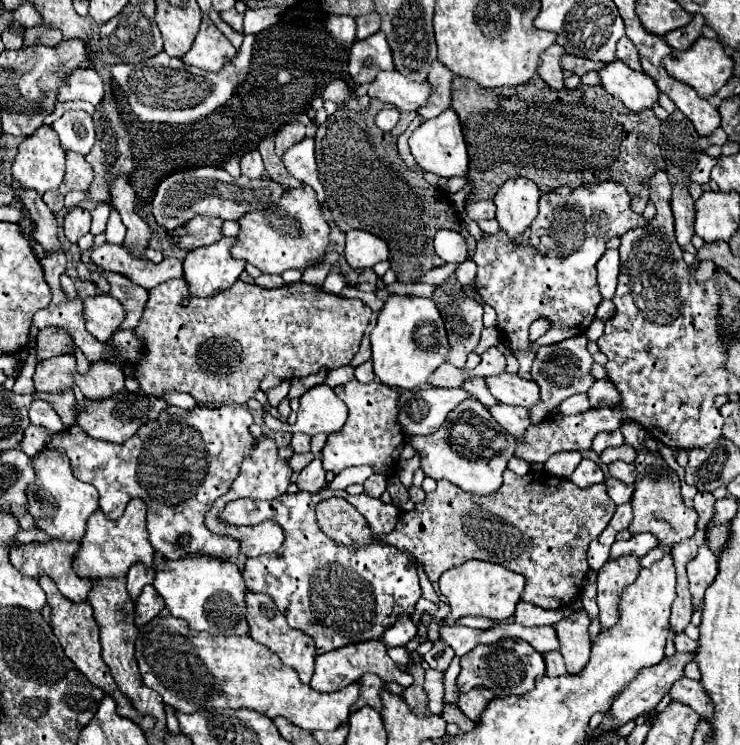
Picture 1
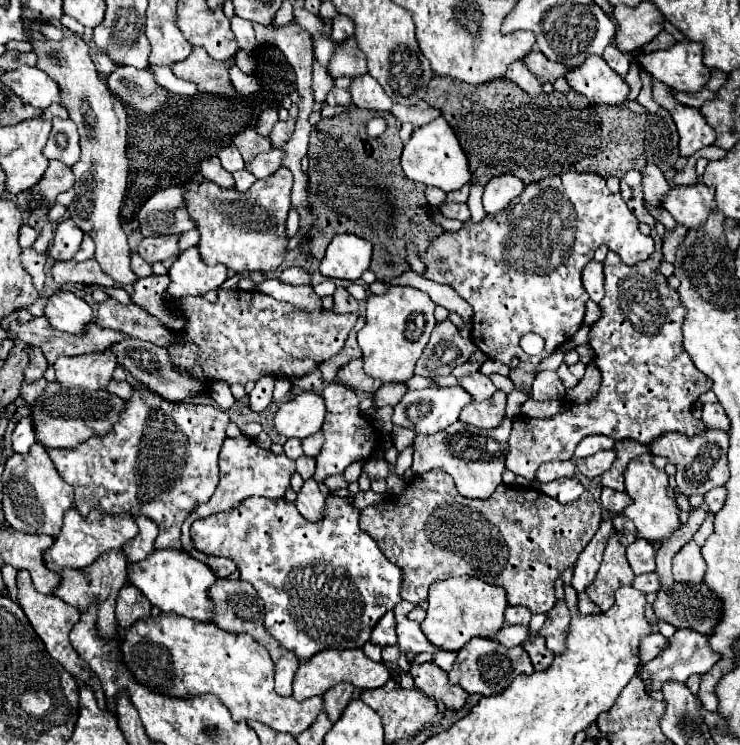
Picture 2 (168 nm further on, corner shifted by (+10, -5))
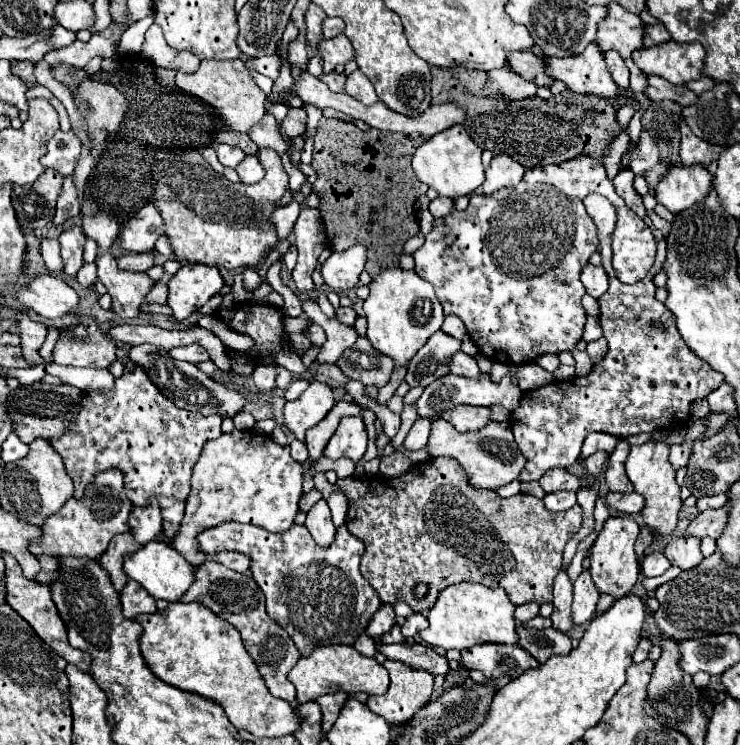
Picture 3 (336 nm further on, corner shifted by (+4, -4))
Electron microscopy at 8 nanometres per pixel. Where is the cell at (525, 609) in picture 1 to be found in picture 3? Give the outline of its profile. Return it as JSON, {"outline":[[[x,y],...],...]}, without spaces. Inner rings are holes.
{"outline":[[[524,603],[520,607],[516,607],[516,619],[526,623],[530,619],[534,619],[538,615],[538,605],[536,603]]]}

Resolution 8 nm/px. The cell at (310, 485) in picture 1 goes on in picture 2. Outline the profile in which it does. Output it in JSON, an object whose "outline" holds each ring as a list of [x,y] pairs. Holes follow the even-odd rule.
{"outline":[[[308,478],[308,480],[304,480],[304,486],[302,486],[300,492],[298,492],[296,508],[298,508],[298,512],[300,512],[306,520],[316,522],[316,520],[322,518],[324,500],[326,500],[326,498],[320,494],[316,480],[314,480],[314,478]]]}

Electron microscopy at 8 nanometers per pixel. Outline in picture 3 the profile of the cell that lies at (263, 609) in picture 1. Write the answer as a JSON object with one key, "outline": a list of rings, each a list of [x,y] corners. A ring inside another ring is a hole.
{"outline":[[[206,561],[202,565],[194,565],[194,577],[196,577],[196,581],[190,585],[190,589],[184,593],[184,597],[180,597],[180,601],[182,603],[198,601],[204,607],[212,609],[216,615],[220,615],[224,621],[234,625],[240,631],[240,637],[244,641],[244,647],[248,649],[248,655],[252,657],[252,661],[256,661],[256,667],[260,669],[260,675],[264,677],[268,691],[278,699],[294,703],[296,691],[286,675],[300,659],[300,651],[294,645],[294,641],[290,639],[290,635],[276,621],[272,621],[268,617],[266,607],[264,607],[264,593],[256,585],[252,575],[236,573],[236,571],[220,565],[218,561]]]}

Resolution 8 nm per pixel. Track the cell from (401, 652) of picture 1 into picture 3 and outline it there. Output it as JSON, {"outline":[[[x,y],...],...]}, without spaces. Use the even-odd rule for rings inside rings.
{"outline":[[[360,635],[360,637],[356,639],[354,647],[356,647],[362,655],[370,655],[370,657],[374,657],[374,653],[376,653],[376,641],[374,641],[372,637],[368,637],[368,635]]]}

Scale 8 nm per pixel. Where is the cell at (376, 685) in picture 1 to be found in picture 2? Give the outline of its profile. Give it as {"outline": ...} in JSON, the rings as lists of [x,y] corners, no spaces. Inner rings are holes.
{"outline":[[[344,682],[344,684],[338,684],[338,686],[330,688],[324,694],[324,702],[326,702],[324,710],[326,710],[326,714],[328,714],[328,718],[330,718],[332,724],[342,716],[344,708],[352,700],[352,692],[354,692],[354,686],[350,686],[350,684]]]}

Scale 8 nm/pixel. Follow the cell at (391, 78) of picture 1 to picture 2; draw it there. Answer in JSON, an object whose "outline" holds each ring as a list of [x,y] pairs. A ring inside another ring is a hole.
{"outline":[[[370,74],[358,76],[352,80],[350,86],[352,102],[358,108],[368,108],[368,110],[390,110],[392,108],[392,98],[378,86],[378,80],[374,80]]]}

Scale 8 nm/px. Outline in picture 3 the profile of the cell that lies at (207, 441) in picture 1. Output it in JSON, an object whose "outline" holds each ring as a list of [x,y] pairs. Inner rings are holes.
{"outline":[[[126,359],[122,377],[114,379],[114,387],[110,391],[90,391],[84,395],[84,401],[80,401],[78,417],[72,421],[68,433],[64,437],[54,437],[50,443],[52,447],[62,455],[66,473],[70,475],[74,483],[74,497],[84,495],[84,487],[92,483],[96,473],[102,473],[106,469],[120,469],[124,475],[124,487],[132,501],[132,505],[146,505],[150,497],[156,497],[162,509],[164,519],[164,533],[166,543],[172,541],[172,537],[178,533],[180,521],[184,517],[184,501],[190,493],[190,475],[192,467],[196,465],[196,459],[200,457],[200,451],[206,441],[216,439],[222,435],[220,431],[222,417],[220,415],[200,415],[192,411],[178,409],[172,401],[168,401],[152,381],[148,381],[148,375],[140,365]]]}

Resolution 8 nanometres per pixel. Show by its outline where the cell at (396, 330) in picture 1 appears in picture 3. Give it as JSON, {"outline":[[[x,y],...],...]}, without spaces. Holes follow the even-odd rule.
{"outline":[[[392,267],[374,277],[368,287],[370,295],[364,301],[364,313],[368,321],[366,337],[380,353],[392,357],[396,365],[408,365],[408,361],[418,353],[428,337],[442,327],[444,321],[442,305],[434,295],[432,283],[420,279],[414,271]]]}

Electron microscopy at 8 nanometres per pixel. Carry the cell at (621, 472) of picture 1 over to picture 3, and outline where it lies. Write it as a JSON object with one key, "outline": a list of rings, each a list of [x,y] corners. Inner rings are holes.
{"outline":[[[618,441],[614,453],[608,457],[608,467],[606,467],[604,479],[610,487],[610,491],[632,491],[632,483],[624,469],[628,451],[630,451],[630,445],[626,441]]]}

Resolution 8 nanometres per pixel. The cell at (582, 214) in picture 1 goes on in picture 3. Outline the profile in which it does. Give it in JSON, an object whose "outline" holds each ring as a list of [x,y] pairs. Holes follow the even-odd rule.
{"outline":[[[574,157],[574,161],[560,165],[534,167],[528,169],[520,185],[512,189],[500,189],[492,195],[472,195],[466,211],[452,211],[448,217],[434,219],[434,229],[426,235],[424,245],[412,253],[416,273],[434,285],[444,315],[460,317],[470,339],[490,361],[522,365],[544,353],[572,351],[582,339],[586,313],[580,303],[584,295],[580,271],[588,265],[588,257],[598,245],[596,225],[582,203],[588,193],[600,193],[614,203],[618,225],[612,233],[613,268],[622,283],[632,285],[640,281],[654,263],[656,241],[644,221],[616,195],[602,163],[592,157]]]}

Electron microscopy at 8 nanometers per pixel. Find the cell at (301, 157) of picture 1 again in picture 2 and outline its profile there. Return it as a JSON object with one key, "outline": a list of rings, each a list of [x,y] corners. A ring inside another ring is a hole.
{"outline":[[[272,148],[270,152],[262,152],[252,162],[248,162],[246,170],[250,170],[256,178],[268,178],[270,174],[274,174],[274,170],[280,170],[282,166],[282,152]]]}

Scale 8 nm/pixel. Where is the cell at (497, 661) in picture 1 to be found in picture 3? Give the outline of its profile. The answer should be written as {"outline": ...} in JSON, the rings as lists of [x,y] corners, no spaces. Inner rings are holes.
{"outline":[[[474,645],[462,651],[462,667],[478,669],[490,679],[502,675],[520,677],[530,667],[538,667],[538,661],[520,645]]]}

